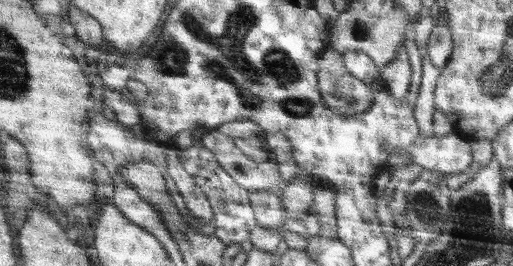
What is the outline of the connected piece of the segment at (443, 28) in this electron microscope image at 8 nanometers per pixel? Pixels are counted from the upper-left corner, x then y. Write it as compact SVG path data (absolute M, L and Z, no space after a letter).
M449 16L436 18L430 39L426 43L429 52L430 62L434 66L445 67L452 57L454 42L453 32L450 31Z

